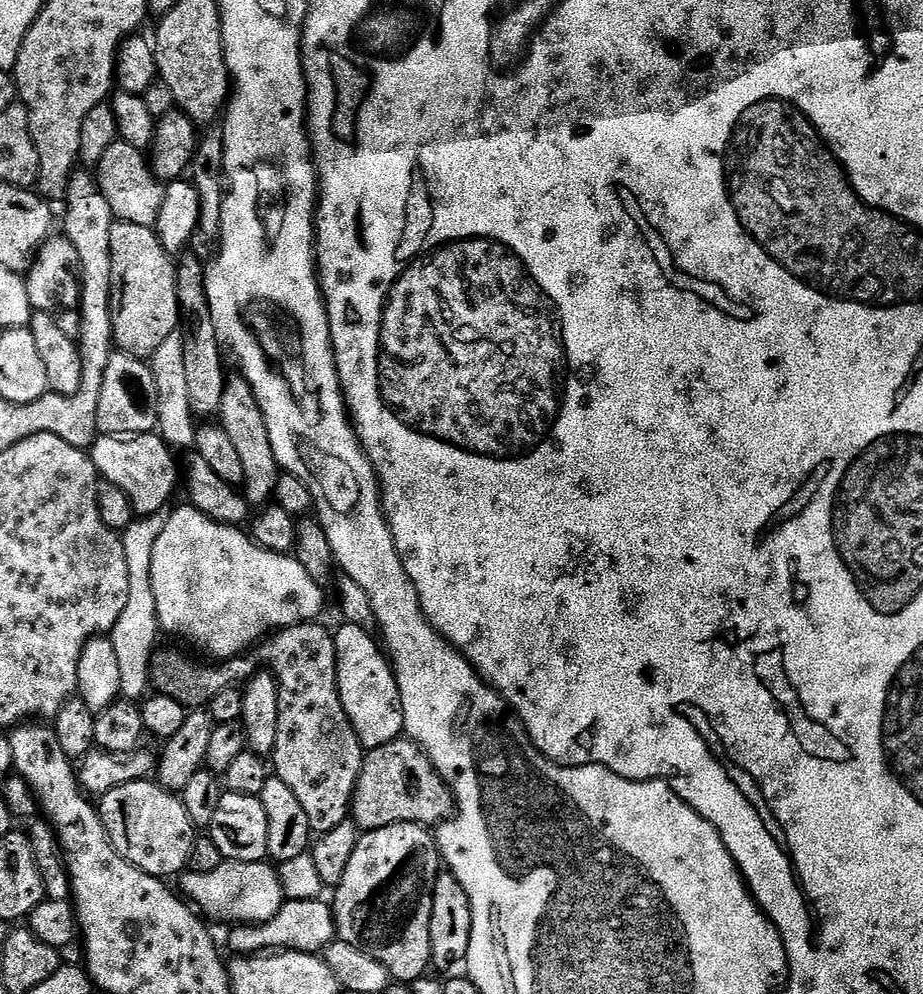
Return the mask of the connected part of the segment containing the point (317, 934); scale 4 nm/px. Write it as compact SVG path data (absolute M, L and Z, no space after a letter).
M323 899L289 900L280 907L279 914L270 918L270 922L236 926L233 929L228 936L228 944L236 954L264 954L269 950L316 954L337 939L336 923L332 917L331 907Z

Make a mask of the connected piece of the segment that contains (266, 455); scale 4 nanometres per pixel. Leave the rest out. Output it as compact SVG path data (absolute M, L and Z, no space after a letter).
M243 379L225 383L224 393L221 396L220 411L218 413L219 427L230 438L230 446L234 446L234 454L238 454L238 462L242 462L244 482L242 495L249 505L264 506L273 499L278 479L278 465L276 455L270 446L268 428L264 425L264 416L252 397L252 390Z

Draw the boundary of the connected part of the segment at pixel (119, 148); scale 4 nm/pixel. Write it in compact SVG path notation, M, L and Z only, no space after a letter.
M117 138L98 161L96 177L109 212L117 221L148 227L155 225L164 190L161 181L151 170L149 157L141 149Z

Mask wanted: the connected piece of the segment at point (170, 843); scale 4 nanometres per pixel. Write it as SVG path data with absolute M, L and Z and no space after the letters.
M145 778L126 782L99 797L98 811L104 832L116 853L139 872L176 878L188 868L190 850L198 832L186 814L179 795Z

